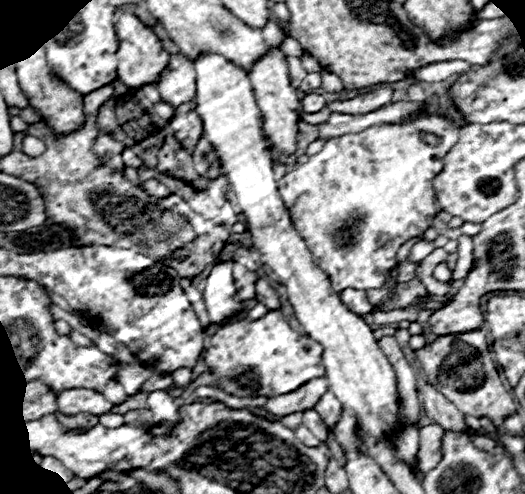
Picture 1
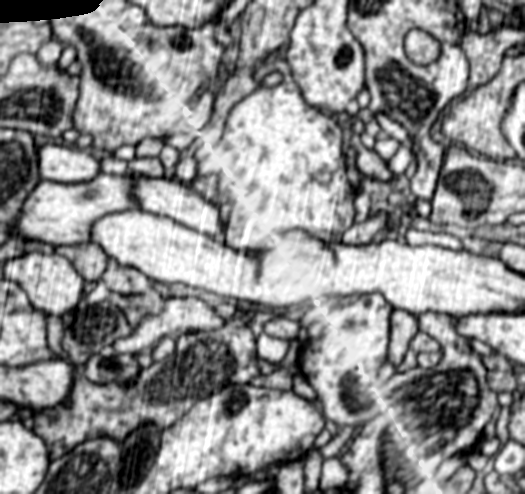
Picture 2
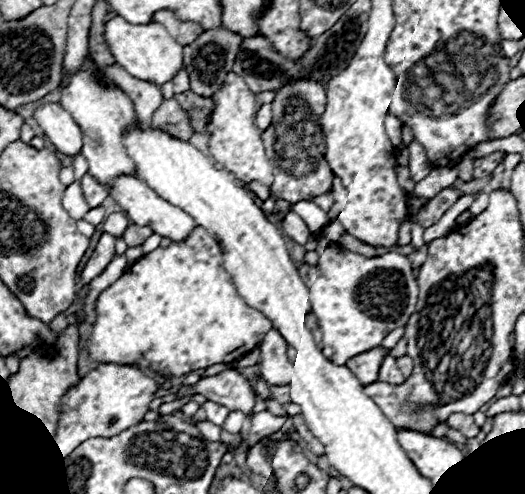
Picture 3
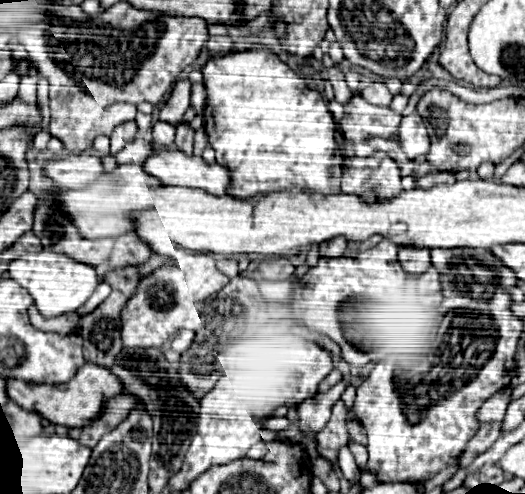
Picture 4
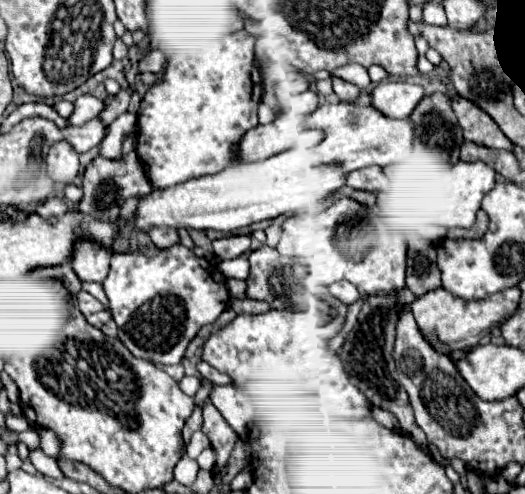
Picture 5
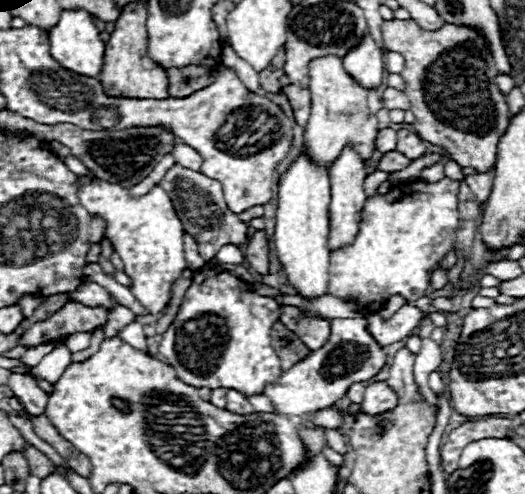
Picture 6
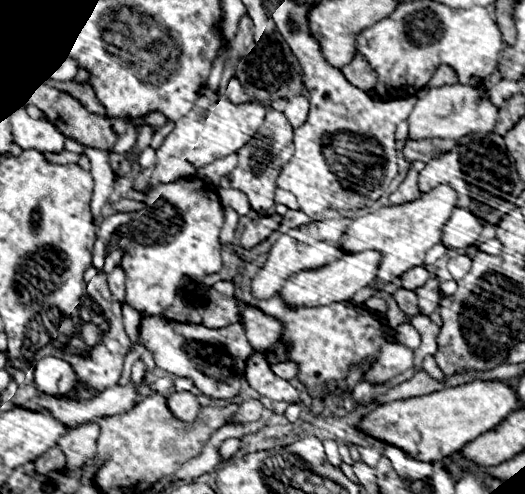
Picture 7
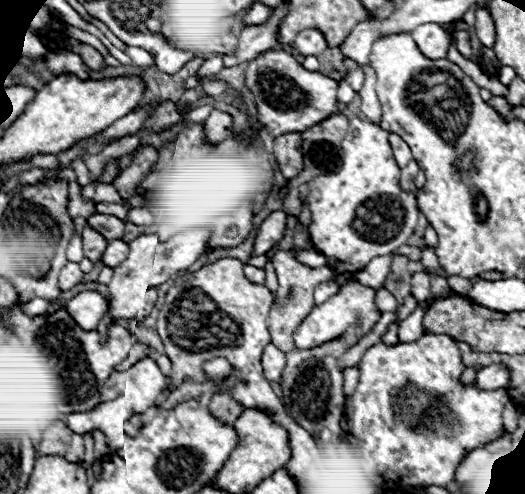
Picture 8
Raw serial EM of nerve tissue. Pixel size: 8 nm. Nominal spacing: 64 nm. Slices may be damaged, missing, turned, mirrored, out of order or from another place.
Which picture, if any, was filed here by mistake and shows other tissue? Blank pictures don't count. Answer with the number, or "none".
none

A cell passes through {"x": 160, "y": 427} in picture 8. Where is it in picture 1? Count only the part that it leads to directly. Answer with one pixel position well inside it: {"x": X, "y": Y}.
{"x": 76, "y": 28}

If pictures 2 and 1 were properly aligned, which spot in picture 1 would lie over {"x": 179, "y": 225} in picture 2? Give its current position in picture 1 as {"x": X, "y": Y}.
{"x": 265, "y": 131}

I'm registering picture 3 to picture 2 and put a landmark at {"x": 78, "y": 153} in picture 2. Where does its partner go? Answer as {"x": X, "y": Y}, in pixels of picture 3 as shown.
{"x": 47, "y": 137}

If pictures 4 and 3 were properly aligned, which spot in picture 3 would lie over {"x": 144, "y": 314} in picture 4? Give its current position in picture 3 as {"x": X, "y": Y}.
{"x": 224, "y": 102}

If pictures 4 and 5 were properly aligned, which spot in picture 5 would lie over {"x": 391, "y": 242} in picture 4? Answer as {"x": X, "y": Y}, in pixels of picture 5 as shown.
{"x": 111, "y": 253}

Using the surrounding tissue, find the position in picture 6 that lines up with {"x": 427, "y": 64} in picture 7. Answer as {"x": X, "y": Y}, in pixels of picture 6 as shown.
{"x": 208, "y": 23}

